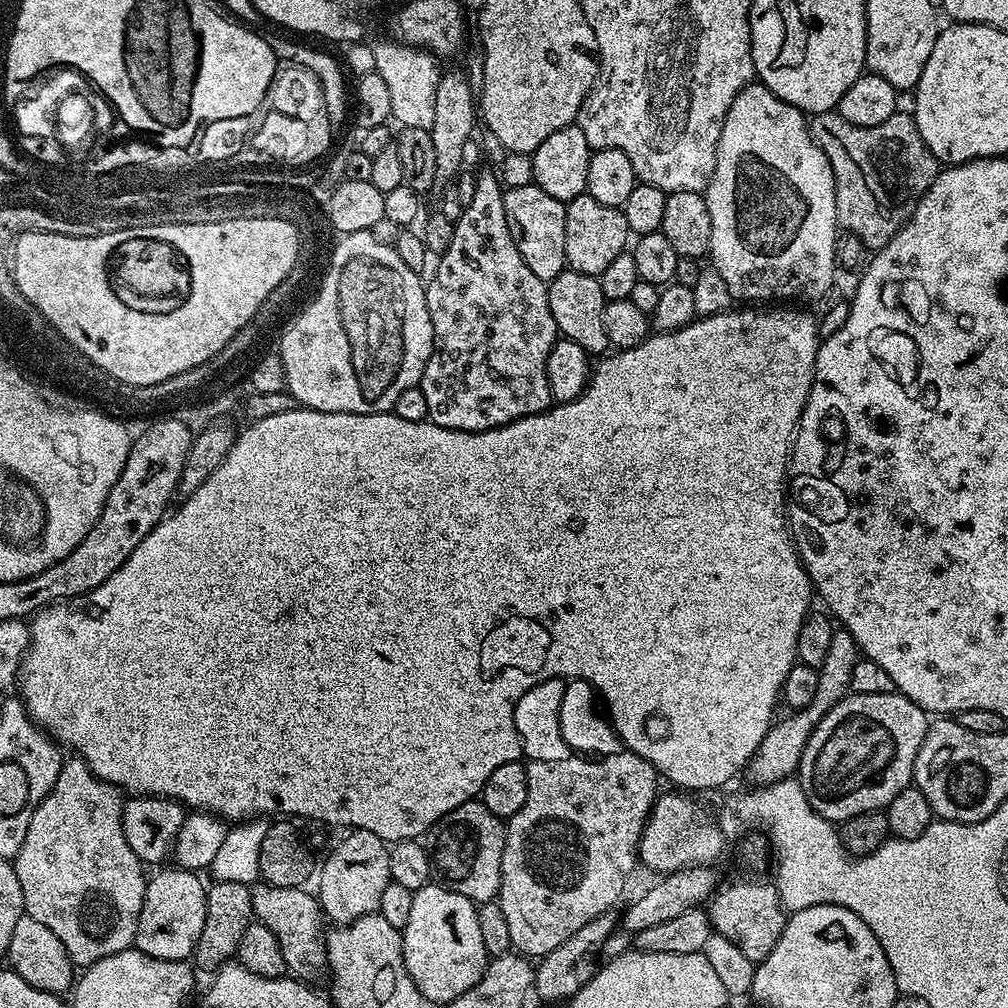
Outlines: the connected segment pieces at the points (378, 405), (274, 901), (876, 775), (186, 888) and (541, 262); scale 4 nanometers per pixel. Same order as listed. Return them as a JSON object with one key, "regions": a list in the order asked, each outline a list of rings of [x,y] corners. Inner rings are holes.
{"regions":[[[[372,239],[372,256],[364,256],[364,250],[354,252],[342,262],[338,270],[338,278],[334,278],[336,286],[336,322],[342,332],[342,352],[348,352],[350,366],[338,366],[338,376],[324,378],[324,386],[300,386],[300,396],[292,384],[292,378],[284,378],[287,392],[296,399],[297,405],[313,408],[315,412],[345,412],[356,414],[356,400],[368,400],[364,394],[360,374],[356,364],[364,362],[372,368],[372,409],[375,412],[391,412],[398,394],[402,390],[410,390],[419,385],[422,374],[426,370],[426,362],[432,356],[434,337],[430,310],[424,297],[425,285],[420,284],[421,277],[410,270],[396,253],[395,247],[377,243]]],[[[263,882],[252,888],[252,915],[259,923],[273,932],[282,946],[282,958],[286,958],[288,972],[301,982],[316,982],[329,975],[328,956],[324,952],[320,920],[322,913],[320,901],[308,890],[301,888],[286,889]]],[[[895,690],[865,696],[849,694],[839,700],[810,734],[800,759],[798,779],[812,809],[822,818],[833,822],[887,809],[891,800],[913,783],[914,762],[926,738],[929,723],[929,713]]],[[[168,867],[148,881],[134,948],[150,958],[187,961],[195,953],[202,922],[206,922],[206,884],[187,868]]],[[[536,183],[526,186],[514,186],[504,194],[506,210],[506,226],[510,230],[510,238],[514,238],[514,246],[518,246],[518,254],[522,254],[522,262],[538,274],[545,282],[558,278],[558,274],[566,271],[566,204],[558,198],[550,198],[546,190]]]]}

